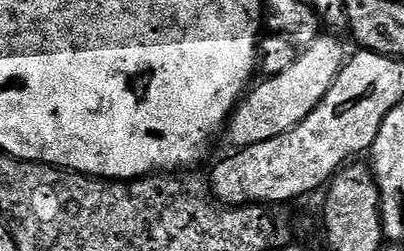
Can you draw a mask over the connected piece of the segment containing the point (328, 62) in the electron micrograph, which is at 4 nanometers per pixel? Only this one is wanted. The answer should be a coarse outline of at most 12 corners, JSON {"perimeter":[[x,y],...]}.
{"perimeter":[[321,35],[261,80],[226,122],[232,147],[286,135],[322,103],[346,60]]}

